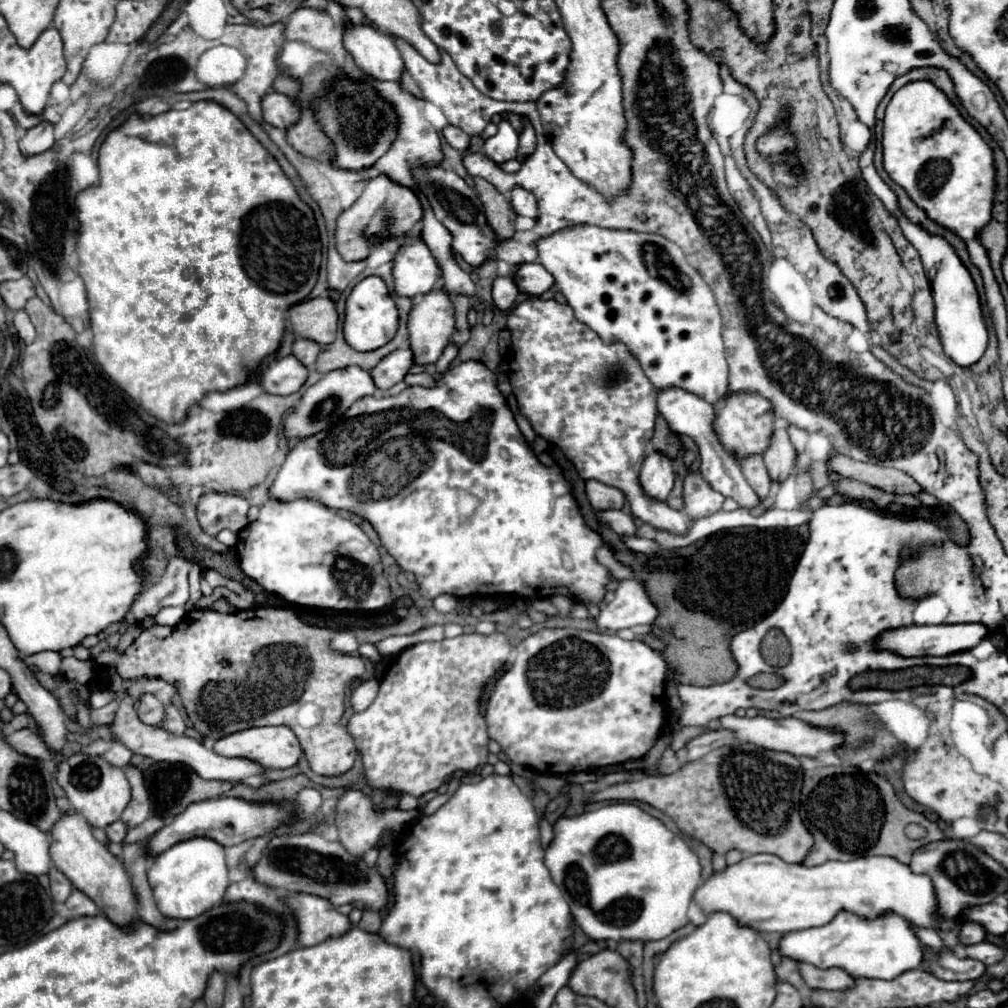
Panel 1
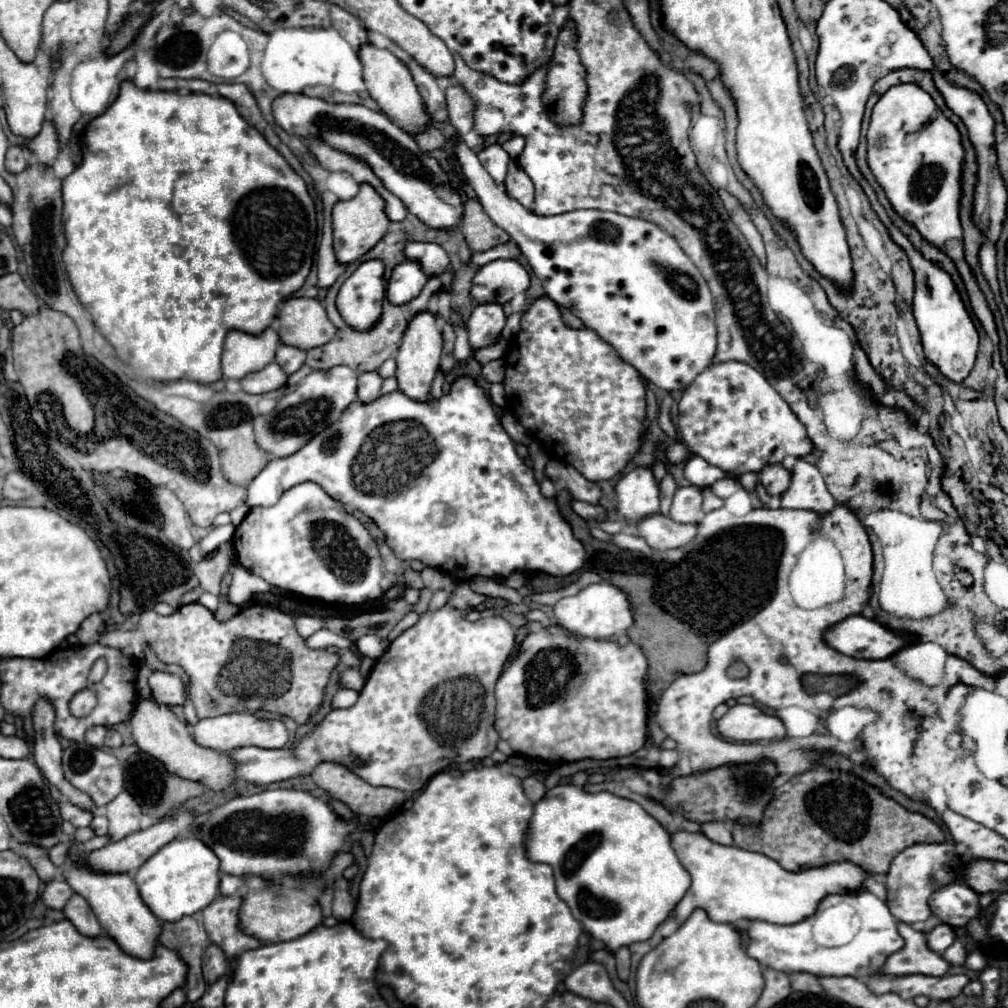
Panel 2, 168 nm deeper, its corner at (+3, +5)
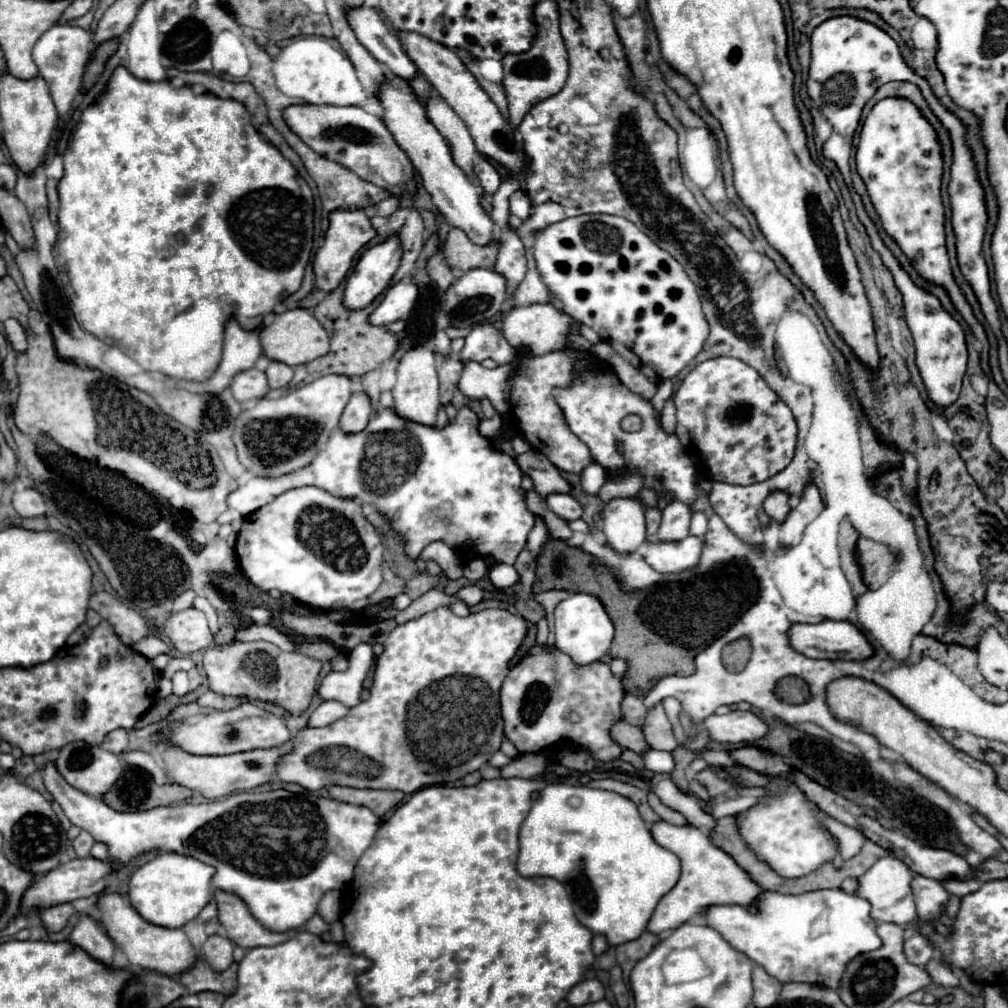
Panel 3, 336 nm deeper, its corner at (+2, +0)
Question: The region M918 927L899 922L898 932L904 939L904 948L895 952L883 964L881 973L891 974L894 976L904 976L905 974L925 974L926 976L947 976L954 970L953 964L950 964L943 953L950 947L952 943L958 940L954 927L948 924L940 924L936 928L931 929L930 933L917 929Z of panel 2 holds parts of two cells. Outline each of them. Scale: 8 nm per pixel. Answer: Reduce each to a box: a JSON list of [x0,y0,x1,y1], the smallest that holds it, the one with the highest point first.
[[881,922,954,976],[927,924,958,954]]

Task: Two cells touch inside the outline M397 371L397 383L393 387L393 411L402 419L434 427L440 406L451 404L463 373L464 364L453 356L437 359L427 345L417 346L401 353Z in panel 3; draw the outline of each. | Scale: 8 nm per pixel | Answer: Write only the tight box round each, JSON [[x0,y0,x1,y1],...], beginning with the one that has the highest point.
[[393,345,440,427],[436,356,464,406]]

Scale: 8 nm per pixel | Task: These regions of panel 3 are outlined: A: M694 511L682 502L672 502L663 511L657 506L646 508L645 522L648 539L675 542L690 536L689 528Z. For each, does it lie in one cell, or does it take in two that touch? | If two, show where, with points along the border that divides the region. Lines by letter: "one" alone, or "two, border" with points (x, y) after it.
A: two, border (662, 511), (658, 528), (650, 538)

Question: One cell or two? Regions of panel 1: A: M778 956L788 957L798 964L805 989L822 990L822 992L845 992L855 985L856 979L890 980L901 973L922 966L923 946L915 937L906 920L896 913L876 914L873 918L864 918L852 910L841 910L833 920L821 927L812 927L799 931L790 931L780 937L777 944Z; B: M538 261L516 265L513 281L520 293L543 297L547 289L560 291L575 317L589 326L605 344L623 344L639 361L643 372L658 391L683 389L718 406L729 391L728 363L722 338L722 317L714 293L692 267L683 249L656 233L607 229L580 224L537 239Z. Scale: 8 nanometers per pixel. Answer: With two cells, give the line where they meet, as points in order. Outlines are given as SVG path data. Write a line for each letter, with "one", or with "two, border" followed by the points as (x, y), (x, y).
A: two, border (797, 963), (812, 964), (818, 968), (837, 967), (844, 970), (855, 980)
B: two, border (538, 261), (552, 276), (554, 280), (553, 288)

